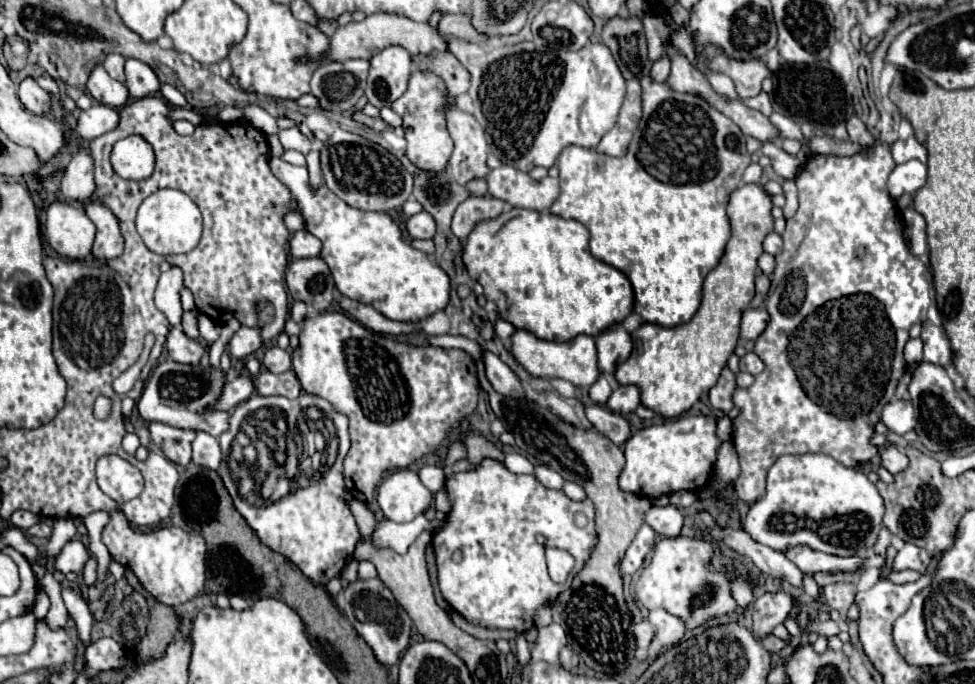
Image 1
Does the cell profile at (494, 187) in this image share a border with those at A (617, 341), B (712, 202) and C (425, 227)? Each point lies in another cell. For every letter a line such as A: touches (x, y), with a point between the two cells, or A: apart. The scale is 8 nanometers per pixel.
A: apart
B: touches (558, 193)
C: apart

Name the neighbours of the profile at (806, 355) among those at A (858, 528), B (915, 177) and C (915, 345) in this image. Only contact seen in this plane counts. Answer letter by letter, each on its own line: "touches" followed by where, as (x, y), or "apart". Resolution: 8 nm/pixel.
A: touches (801, 453)
B: touches (886, 185)
C: touches (903, 352)

